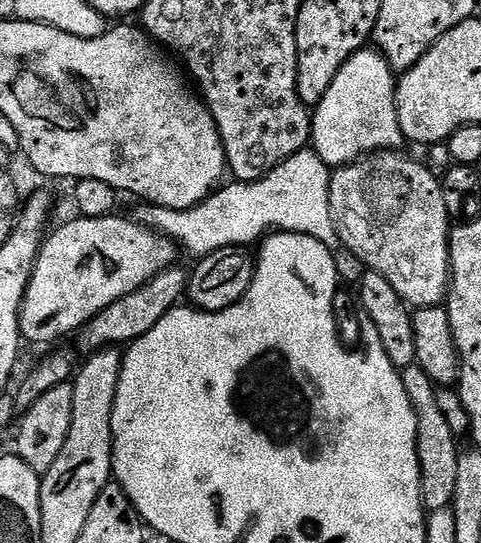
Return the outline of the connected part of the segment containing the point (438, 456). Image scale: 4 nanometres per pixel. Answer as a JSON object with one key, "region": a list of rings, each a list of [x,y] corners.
{"region":[[[418,364],[402,369],[405,394],[409,394],[409,402],[417,416],[417,458],[421,468],[421,494],[423,506],[428,513],[450,509],[457,490],[457,462],[461,451],[460,441],[449,430],[449,422],[445,422],[445,414],[441,414],[441,406],[437,406],[437,385],[421,370]]]}

